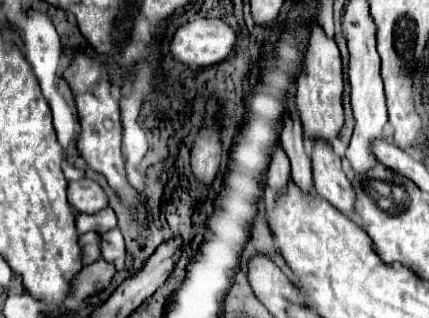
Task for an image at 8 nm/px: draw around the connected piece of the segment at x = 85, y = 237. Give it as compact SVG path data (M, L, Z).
M96 232L82 234L78 238L78 244L82 248L82 262L84 264L92 264L94 260L100 258L100 244L98 244L98 234Z

